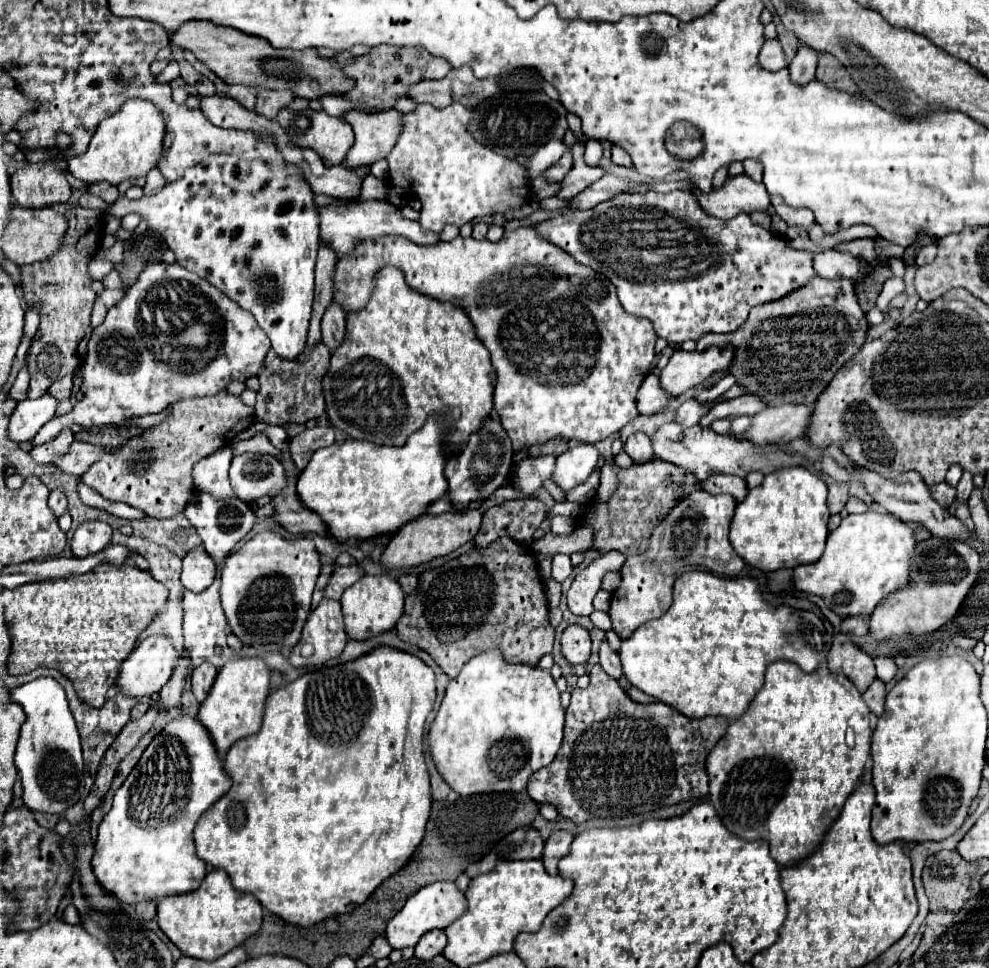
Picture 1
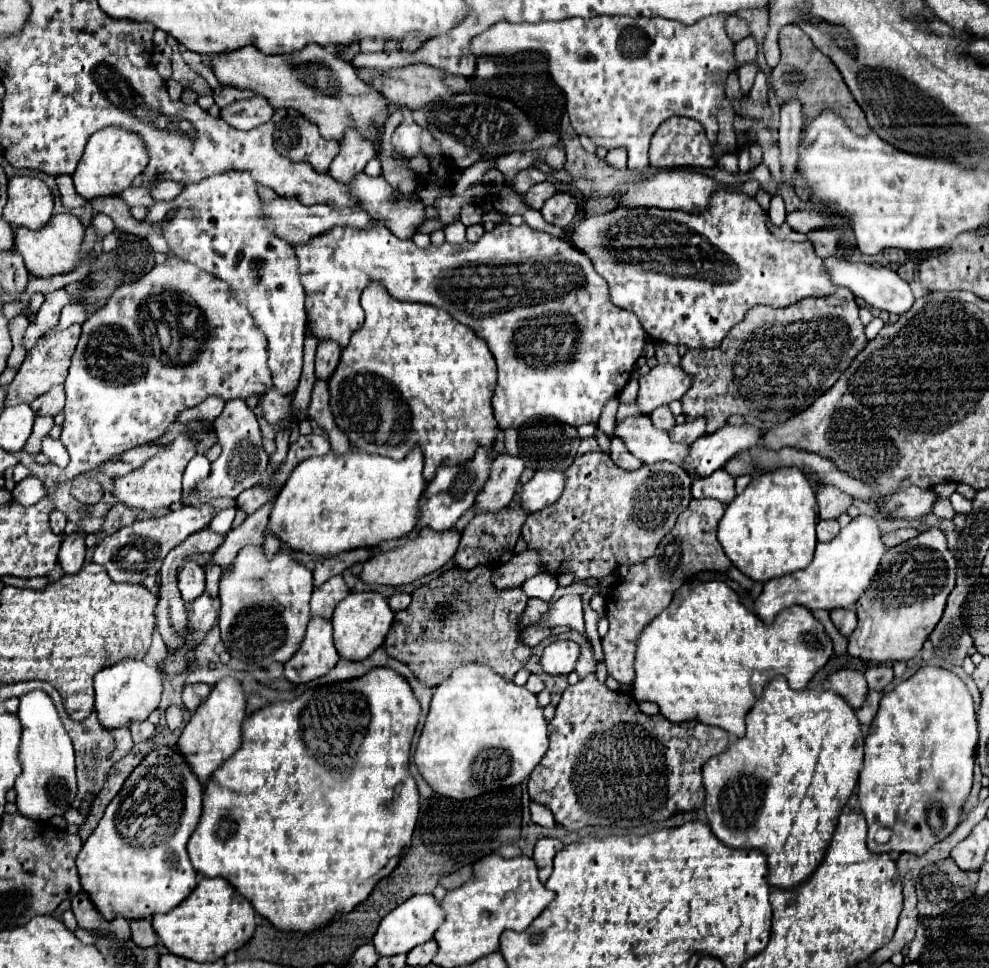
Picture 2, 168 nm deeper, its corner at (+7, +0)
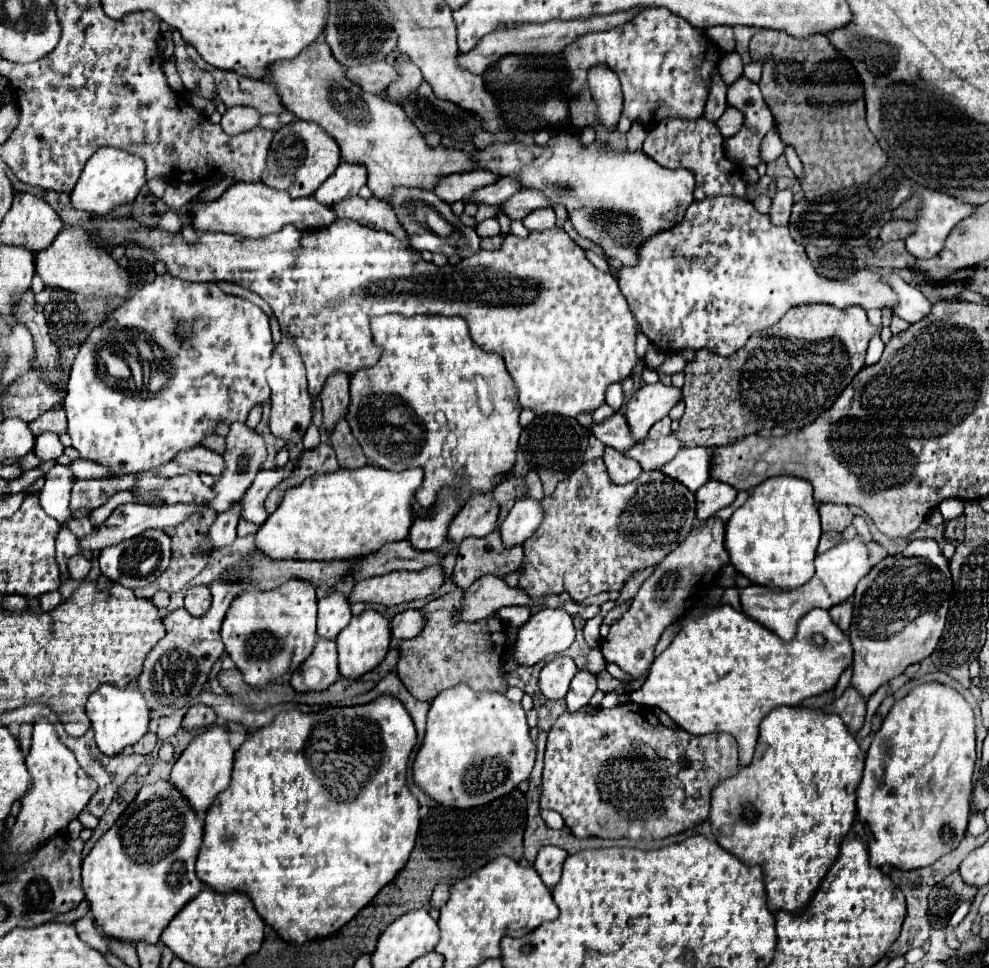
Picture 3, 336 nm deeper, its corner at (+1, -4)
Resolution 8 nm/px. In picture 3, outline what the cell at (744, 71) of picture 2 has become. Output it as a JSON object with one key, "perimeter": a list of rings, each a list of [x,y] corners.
{"perimeter":[[[740,77],[736,79],[730,87],[728,87],[728,95],[726,95],[726,101],[728,105],[732,107],[740,107],[740,111],[746,115],[746,123],[744,127],[734,135],[734,137],[728,137],[724,139],[724,151],[726,151],[726,157],[738,165],[748,165],[748,167],[756,167],[762,159],[760,159],[760,153],[758,153],[758,147],[760,147],[760,141],[762,141],[762,135],[766,135],[766,131],[770,131],[770,127],[774,127],[774,117],[758,89],[758,85],[746,77]]]}

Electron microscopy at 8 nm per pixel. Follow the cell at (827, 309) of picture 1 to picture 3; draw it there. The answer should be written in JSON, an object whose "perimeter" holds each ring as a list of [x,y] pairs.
{"perimeter":[[[810,303],[806,307],[790,309],[774,327],[754,333],[746,345],[730,357],[720,357],[706,349],[696,351],[694,361],[684,369],[686,383],[682,391],[686,413],[674,435],[678,435],[686,447],[722,447],[726,443],[732,445],[740,437],[748,437],[762,427],[772,429],[780,425],[784,429],[800,429],[806,423],[812,423],[822,411],[832,407],[834,399],[838,399],[852,377],[864,367],[868,341],[874,333],[876,327],[870,325],[866,311],[860,305],[836,309],[824,303]]]}

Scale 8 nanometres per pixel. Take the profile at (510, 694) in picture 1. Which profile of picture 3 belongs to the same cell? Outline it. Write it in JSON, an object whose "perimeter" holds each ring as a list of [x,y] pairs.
{"perimeter":[[[458,683],[450,689],[444,689],[430,705],[426,737],[414,761],[414,781],[434,801],[448,807],[470,809],[508,795],[530,777],[534,761],[536,743],[530,739],[530,727],[522,705],[510,701],[504,693],[474,691],[466,687],[466,683]]]}

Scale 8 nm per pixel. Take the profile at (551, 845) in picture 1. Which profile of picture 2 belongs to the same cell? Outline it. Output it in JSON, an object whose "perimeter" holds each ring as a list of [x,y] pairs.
{"perimeter":[[[540,839],[538,843],[536,843],[536,847],[534,847],[534,861],[536,861],[536,865],[538,865],[538,871],[540,871],[540,881],[544,883],[548,877],[550,877],[550,873],[552,873],[552,859],[554,859],[554,855],[562,849],[564,845],[562,845],[562,841],[558,841],[558,839]]]}

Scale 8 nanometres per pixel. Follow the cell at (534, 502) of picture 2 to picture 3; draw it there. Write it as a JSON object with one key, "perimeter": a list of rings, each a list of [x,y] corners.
{"perimeter":[[[526,495],[520,497],[512,511],[508,513],[508,517],[502,521],[500,525],[500,533],[502,533],[502,539],[504,539],[504,545],[506,547],[512,547],[512,545],[522,545],[542,523],[542,501]]]}

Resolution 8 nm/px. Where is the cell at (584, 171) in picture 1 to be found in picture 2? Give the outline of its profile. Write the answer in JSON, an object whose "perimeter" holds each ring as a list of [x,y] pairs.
{"perimeter":[[[542,181],[542,183],[538,183],[536,187],[530,187],[528,193],[522,195],[522,201],[524,201],[530,209],[540,209],[542,203],[544,203],[548,197],[552,197],[556,191],[558,191],[558,185],[556,185],[556,183]]]}

